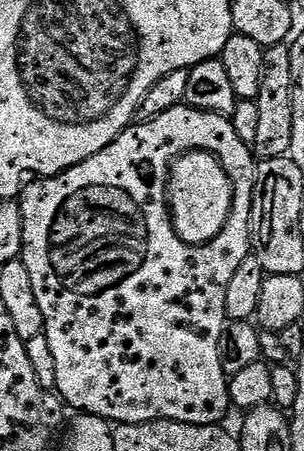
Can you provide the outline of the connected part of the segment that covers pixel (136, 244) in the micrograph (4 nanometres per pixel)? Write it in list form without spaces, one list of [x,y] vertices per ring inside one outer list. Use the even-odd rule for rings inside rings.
[[[180,104],[155,116],[149,122],[137,122],[127,127],[116,140],[107,144],[107,148],[103,148],[103,152],[95,152],[95,156],[75,164],[62,174],[53,174],[49,178],[37,178],[30,181],[22,189],[19,195],[19,205],[23,240],[21,241],[19,261],[27,268],[27,276],[31,276],[31,288],[35,292],[39,312],[43,312],[45,321],[43,333],[51,344],[51,356],[55,356],[56,393],[70,407],[73,405],[74,411],[94,414],[104,418],[110,424],[126,426],[144,422],[182,422],[196,426],[216,426],[224,423],[225,413],[231,410],[231,403],[229,378],[223,372],[223,364],[219,364],[219,340],[227,325],[225,312],[227,284],[231,284],[235,272],[239,272],[239,264],[243,264],[251,257],[253,189],[257,179],[257,164],[258,159],[255,157],[250,143],[239,140],[239,132],[235,132],[232,121],[226,115],[212,114],[206,110],[196,110],[194,106]],[[193,151],[213,154],[226,170],[230,184],[233,186],[231,220],[226,223],[217,236],[199,246],[185,243],[176,234],[173,229],[173,219],[170,217],[170,208],[167,205],[170,167],[181,155]]]

